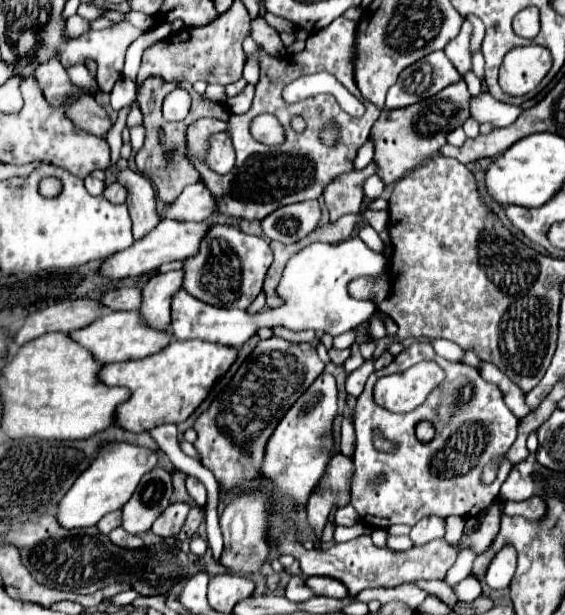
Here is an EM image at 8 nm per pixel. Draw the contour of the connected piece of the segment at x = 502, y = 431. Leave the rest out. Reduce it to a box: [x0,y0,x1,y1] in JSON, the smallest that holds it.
[351,344,519,530]

